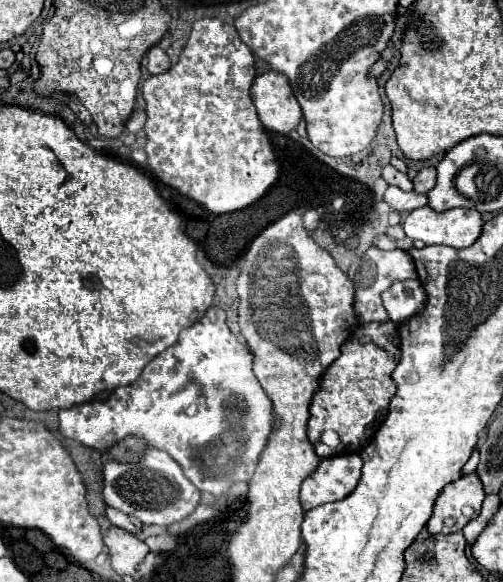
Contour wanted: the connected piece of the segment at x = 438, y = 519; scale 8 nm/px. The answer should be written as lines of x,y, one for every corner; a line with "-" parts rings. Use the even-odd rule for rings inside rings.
477,473
463,475
459,481
447,485
439,495
439,499
435,501
433,517
427,523
429,533
435,535
461,531
471,519
479,515
483,499
485,491
-
445,519
455,519
455,523
447,525

